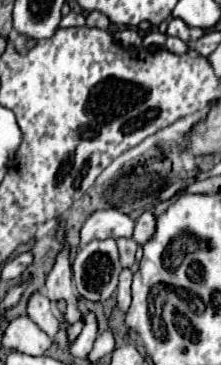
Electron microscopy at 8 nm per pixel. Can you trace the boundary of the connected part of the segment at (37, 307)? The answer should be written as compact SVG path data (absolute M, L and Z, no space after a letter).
M36 292L30 302L28 302L28 316L34 320L34 324L44 330L50 338L54 338L58 334L58 318L54 316L52 312L52 304L50 300L46 298L44 292Z

